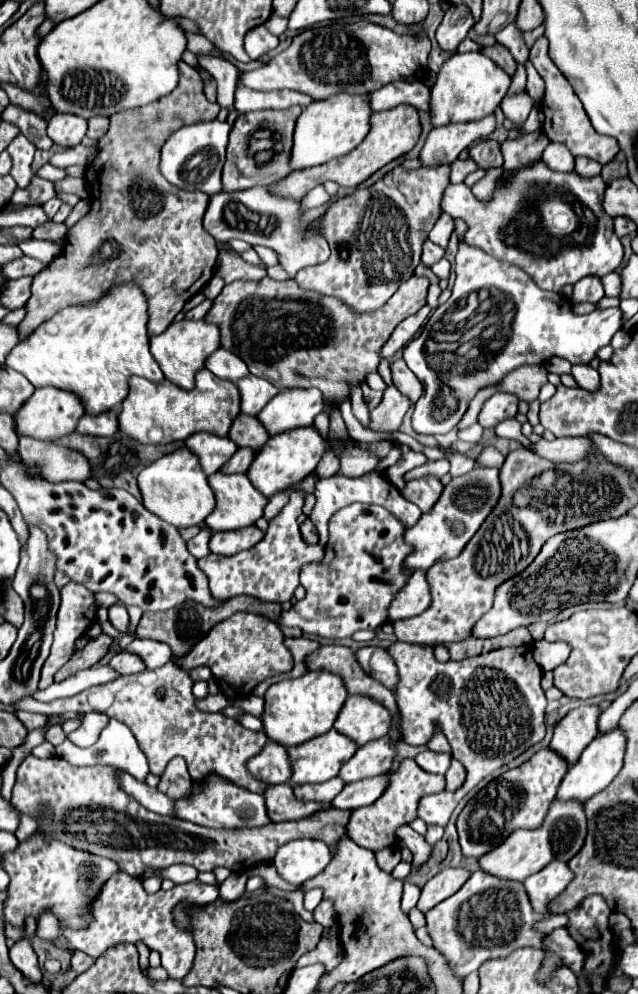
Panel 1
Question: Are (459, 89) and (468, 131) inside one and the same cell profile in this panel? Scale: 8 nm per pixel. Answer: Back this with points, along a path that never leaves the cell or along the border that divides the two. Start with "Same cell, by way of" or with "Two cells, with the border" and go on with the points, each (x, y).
Two cells, with the border (434, 127), (444, 126), (452, 123), (477, 121), (486, 118), (488, 115), (493, 115)

